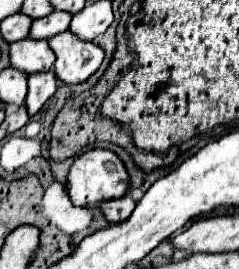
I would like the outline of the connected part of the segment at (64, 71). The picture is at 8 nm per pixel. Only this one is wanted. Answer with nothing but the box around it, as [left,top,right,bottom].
[49,32,103,84]

